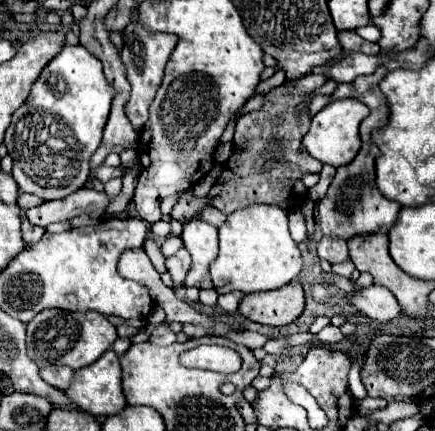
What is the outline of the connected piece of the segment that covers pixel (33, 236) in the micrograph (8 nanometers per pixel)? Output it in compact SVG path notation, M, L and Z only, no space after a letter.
M27 218L23 220L23 240L25 240L27 244L37 244L43 234L45 234L45 228L35 226L35 224L29 224Z

